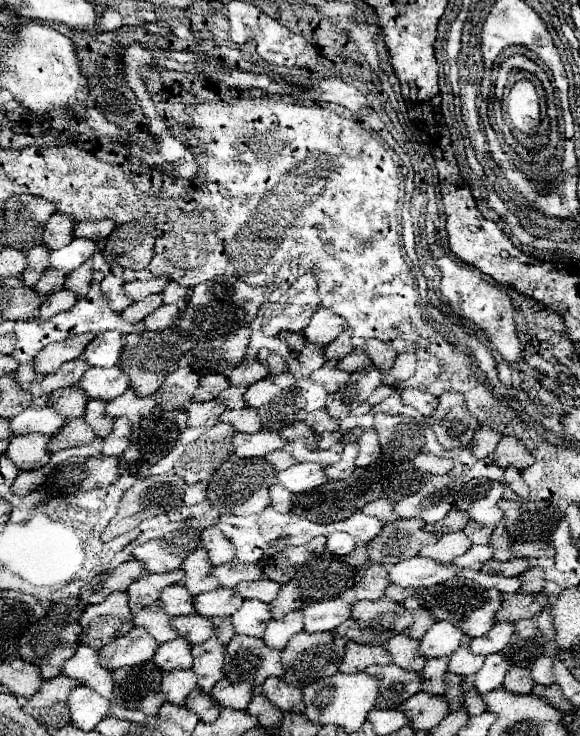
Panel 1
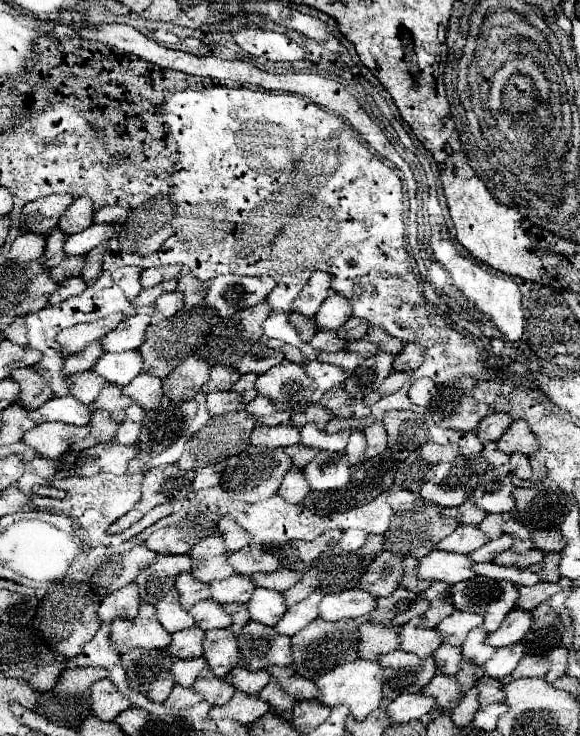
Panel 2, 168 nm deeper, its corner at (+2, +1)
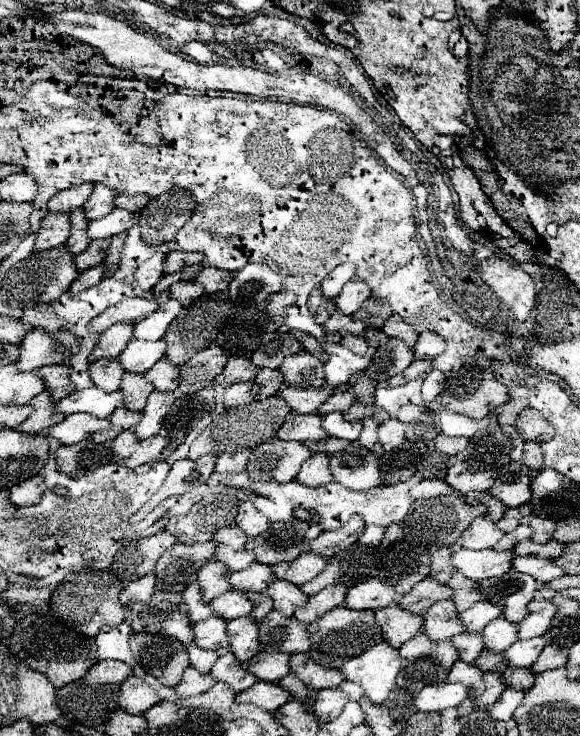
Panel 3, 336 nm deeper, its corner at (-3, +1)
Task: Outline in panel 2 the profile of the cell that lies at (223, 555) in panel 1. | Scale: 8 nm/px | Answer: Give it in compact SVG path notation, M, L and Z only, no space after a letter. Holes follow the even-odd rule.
M224 515L218 523L218 529L220 529L220 535L226 539L226 547L228 551L238 551L242 549L244 545L250 543L250 533L246 529L242 529L232 515Z

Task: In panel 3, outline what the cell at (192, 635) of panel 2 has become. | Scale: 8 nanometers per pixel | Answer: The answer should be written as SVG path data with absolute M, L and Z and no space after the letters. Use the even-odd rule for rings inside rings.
M215 615L211 619L199 621L193 625L193 635L195 635L195 645L201 649L225 649L229 647L227 639L227 621L217 619Z

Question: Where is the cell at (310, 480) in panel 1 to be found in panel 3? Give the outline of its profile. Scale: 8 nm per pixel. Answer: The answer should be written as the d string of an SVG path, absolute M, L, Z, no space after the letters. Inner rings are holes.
M349 443L343 451L329 457L329 469L333 481L345 485L347 489L371 489L383 483L383 473L379 471L379 459L373 451L361 447L359 443Z

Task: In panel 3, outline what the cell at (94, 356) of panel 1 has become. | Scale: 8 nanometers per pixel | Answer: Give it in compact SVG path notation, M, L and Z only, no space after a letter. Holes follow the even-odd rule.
M169 299L167 303L161 303L159 309L145 317L143 321L135 323L133 327L133 339L145 339L145 341L157 341L163 337L165 329L169 327L169 323L181 313L181 305L179 301Z

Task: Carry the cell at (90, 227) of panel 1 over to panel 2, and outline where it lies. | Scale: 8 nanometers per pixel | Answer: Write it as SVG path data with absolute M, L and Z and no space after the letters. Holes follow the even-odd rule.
M106 205L94 213L94 223L114 223L122 225L128 217L128 207L118 207L118 205Z

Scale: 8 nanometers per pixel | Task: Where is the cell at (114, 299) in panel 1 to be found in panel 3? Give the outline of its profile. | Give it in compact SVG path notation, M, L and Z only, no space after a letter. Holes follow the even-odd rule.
M155 253L151 259L147 259L145 263L141 263L135 269L133 277L135 277L135 281L139 283L139 287L143 291L149 291L161 279L161 275L163 275L163 259L165 259L163 253Z

